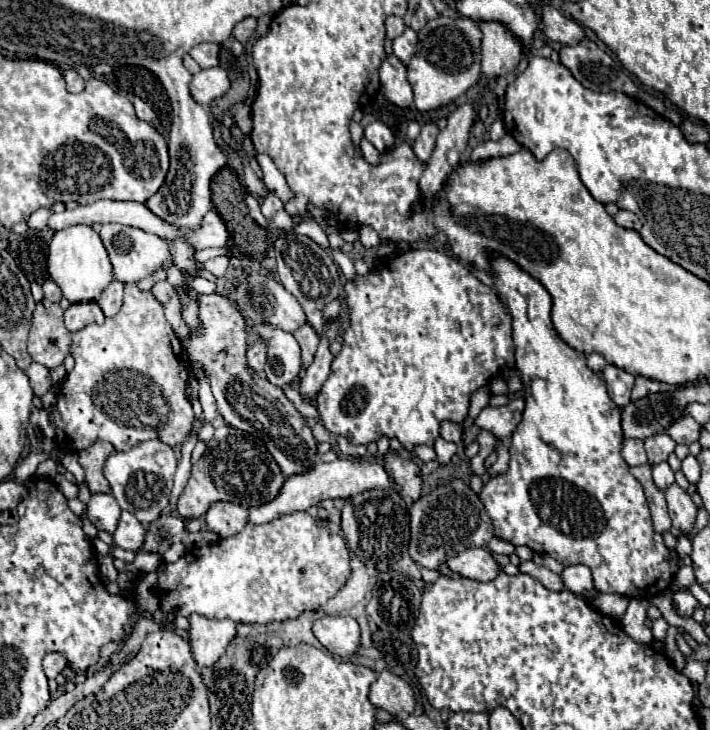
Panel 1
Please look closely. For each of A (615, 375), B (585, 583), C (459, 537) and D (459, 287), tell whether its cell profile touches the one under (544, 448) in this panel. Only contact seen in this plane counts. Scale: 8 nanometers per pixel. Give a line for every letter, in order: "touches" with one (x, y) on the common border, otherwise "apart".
A: touches (605, 385)
B: touches (591, 574)
C: touches (487, 515)
D: touches (510, 322)

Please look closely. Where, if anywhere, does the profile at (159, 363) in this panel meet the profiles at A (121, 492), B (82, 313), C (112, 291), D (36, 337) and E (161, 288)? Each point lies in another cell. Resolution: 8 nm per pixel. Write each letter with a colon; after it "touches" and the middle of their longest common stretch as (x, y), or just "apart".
A: touches (146, 440)
B: touches (90, 324)
C: touches (122, 305)
D: touches (71, 344)
E: touches (156, 298)

